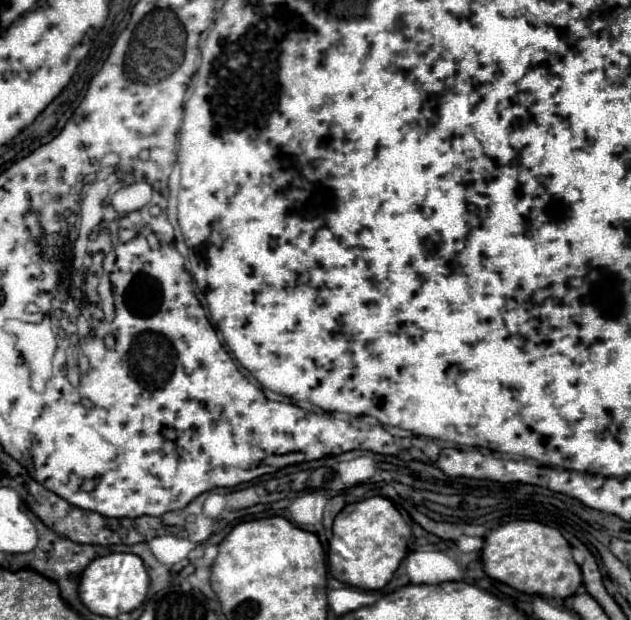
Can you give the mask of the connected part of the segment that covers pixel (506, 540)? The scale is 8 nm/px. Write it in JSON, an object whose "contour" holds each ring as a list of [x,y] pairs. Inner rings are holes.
{"contour":[[[513,521],[493,529],[489,537],[485,537],[483,569],[491,579],[507,583],[521,593],[553,599],[567,599],[575,595],[583,581],[581,569],[573,561],[571,547],[565,537],[557,529],[537,521]]]}

